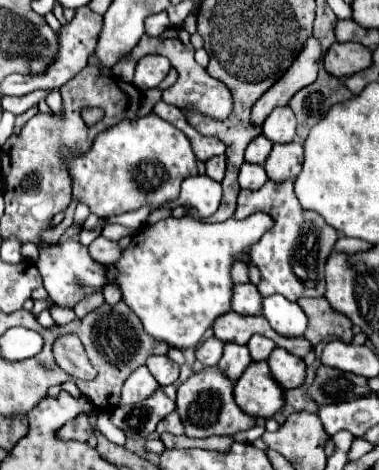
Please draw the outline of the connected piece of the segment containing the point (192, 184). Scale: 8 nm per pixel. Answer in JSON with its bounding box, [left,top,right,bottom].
[160,175,222,217]

